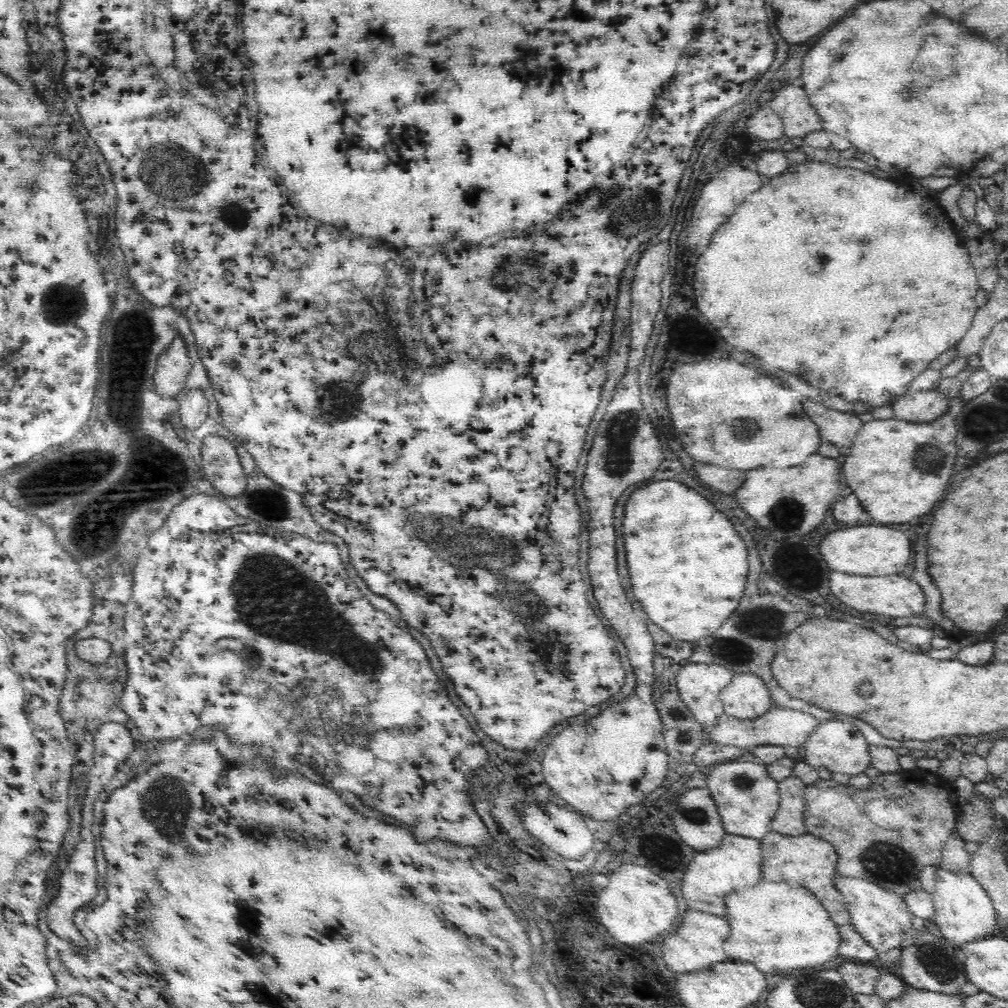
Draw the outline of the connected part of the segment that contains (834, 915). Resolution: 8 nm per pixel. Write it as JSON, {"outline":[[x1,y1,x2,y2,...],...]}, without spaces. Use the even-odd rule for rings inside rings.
{"outline":[[774,831,767,832,760,840,762,849,761,878,768,882,791,882,806,887,824,906,830,918,838,927,850,925,850,915,846,910,842,895,836,890,834,877,837,854,829,842,804,833,789,837]]}

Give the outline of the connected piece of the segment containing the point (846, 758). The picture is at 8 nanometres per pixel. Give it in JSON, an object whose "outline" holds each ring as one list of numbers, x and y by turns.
{"outline":[[848,719,844,721,819,722,810,732,806,742,797,747,795,751,795,762,806,762,812,768,826,769,831,773,840,772,846,776,853,776,865,770,871,765,868,743,862,736,860,729,850,724]]}

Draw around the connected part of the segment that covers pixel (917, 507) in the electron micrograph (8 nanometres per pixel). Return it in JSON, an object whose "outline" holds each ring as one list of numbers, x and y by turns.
{"outline":[[966,400,951,402,950,410,928,422,910,422,896,417,863,422,842,472,846,484,860,498,866,512,884,524,908,522,928,514,946,492,956,460,956,412]]}

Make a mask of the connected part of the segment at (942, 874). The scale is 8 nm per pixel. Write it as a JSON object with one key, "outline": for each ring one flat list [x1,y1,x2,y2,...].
{"outline":[[940,868,936,874,936,888,932,895,935,915,930,920,938,926,942,937,954,944,957,951,964,944,998,934,992,901,968,869,949,872]]}

